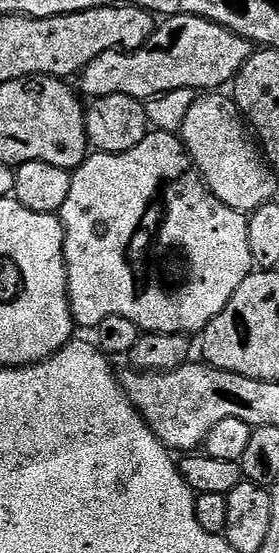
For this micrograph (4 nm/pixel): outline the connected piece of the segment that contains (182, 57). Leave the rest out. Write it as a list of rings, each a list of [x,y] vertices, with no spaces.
[[[172,16],[164,19],[140,48],[106,52],[93,58],[78,77],[77,88],[87,98],[132,96],[140,102],[175,88],[219,90],[222,84],[230,85],[234,81],[252,51],[251,41],[212,20],[200,16]]]

